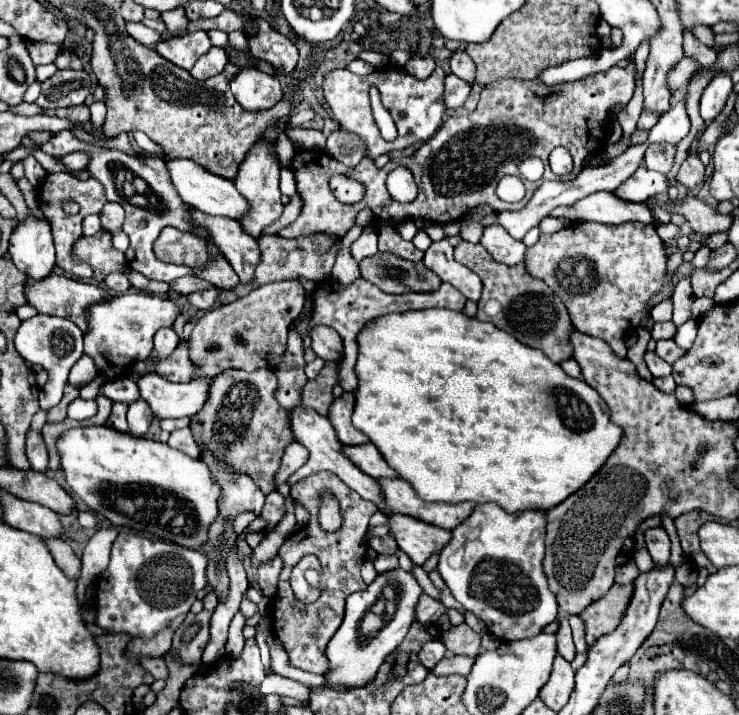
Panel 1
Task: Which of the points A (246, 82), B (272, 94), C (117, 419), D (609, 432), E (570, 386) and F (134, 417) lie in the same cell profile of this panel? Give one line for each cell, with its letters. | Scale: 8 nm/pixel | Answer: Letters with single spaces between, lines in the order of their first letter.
A B
C
D E
F

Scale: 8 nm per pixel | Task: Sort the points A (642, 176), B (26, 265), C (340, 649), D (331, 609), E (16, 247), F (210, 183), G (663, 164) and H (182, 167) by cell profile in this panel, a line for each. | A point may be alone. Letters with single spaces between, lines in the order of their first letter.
A
B E
C
D
F H
G

